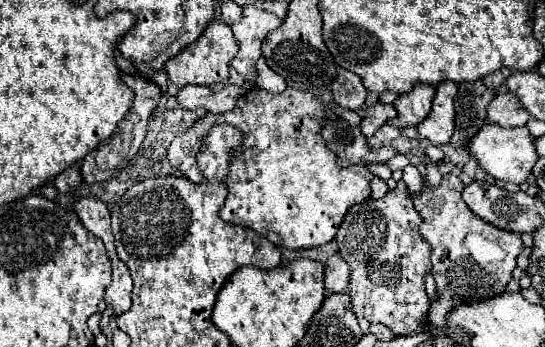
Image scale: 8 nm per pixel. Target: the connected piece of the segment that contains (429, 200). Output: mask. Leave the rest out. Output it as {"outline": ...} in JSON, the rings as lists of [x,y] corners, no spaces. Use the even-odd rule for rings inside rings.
{"outline":[[[445,174],[439,188],[425,186],[413,196],[415,210],[423,218],[421,236],[431,244],[431,274],[435,278],[437,298],[431,302],[429,322],[439,330],[447,330],[447,314],[453,312],[455,306],[503,294],[507,282],[513,278],[511,272],[517,268],[517,256],[523,250],[519,234],[495,230],[495,226],[487,226],[487,222],[475,218],[475,214],[467,210],[461,190],[463,182],[459,176]]]}

